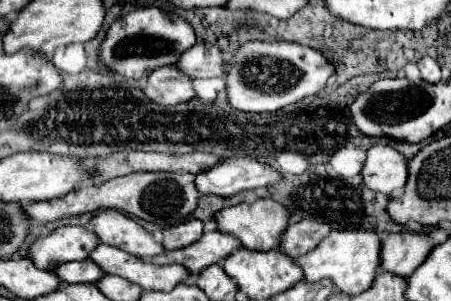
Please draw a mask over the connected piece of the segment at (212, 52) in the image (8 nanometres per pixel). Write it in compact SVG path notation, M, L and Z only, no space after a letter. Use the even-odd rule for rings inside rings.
M195 44L175 62L175 68L189 78L223 76L223 56L213 44Z

